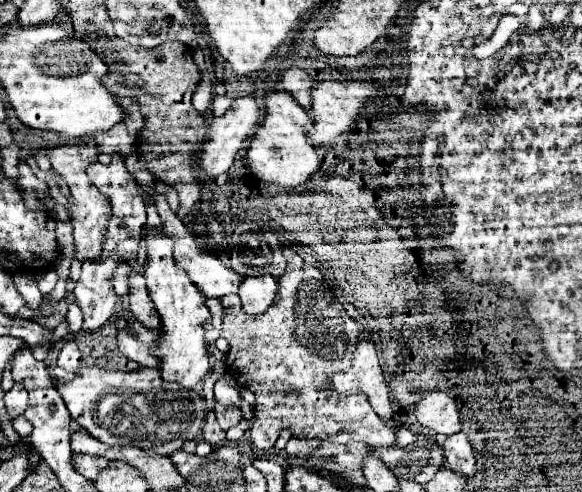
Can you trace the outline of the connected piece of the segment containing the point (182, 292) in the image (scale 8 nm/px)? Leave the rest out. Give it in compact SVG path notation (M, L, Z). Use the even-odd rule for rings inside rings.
M145 233L145 243L149 251L149 259L145 263L145 279L147 279L147 293L155 305L155 311L161 317L161 331L151 355L159 361L159 371L165 381L177 381L185 389L195 389L203 377L209 373L211 363L205 345L205 331L203 323L211 317L209 309L205 307L205 297L189 281L185 271L177 269L173 255L171 255L171 239L163 233Z

